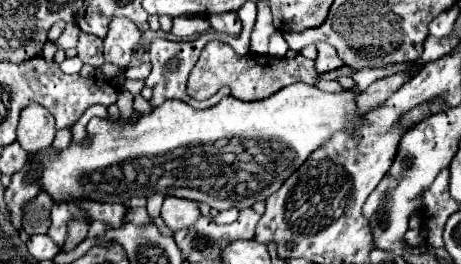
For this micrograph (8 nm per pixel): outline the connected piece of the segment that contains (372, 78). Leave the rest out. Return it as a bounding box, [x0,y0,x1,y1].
[351,62,412,91]

